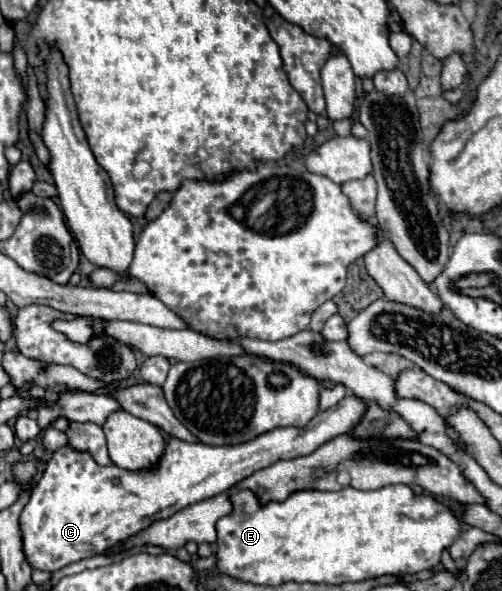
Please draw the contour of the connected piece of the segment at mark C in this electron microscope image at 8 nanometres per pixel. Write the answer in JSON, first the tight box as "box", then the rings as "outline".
{"box":[20,394,368,570],"outline":[[[346,394],[336,406],[328,410],[320,410],[306,426],[296,428],[296,426],[286,426],[286,428],[274,428],[270,432],[264,432],[248,442],[236,444],[236,446],[208,446],[208,444],[190,444],[184,440],[172,438],[170,444],[164,450],[164,456],[152,470],[142,470],[142,472],[128,472],[118,466],[100,466],[94,462],[94,458],[88,452],[76,452],[70,446],[64,446],[52,454],[48,460],[48,466],[42,474],[42,480],[38,486],[32,490],[30,502],[24,506],[22,516],[20,516],[20,528],[22,528],[22,540],[24,540],[24,554],[32,568],[36,570],[60,570],[72,562],[78,562],[82,558],[90,558],[96,554],[106,552],[110,546],[134,536],[142,528],[146,528],[154,520],[162,520],[172,516],[174,512],[202,502],[210,496],[216,496],[246,476],[254,474],[256,470],[262,470],[276,460],[290,460],[298,456],[312,454],[320,444],[326,444],[328,440],[348,434],[356,428],[356,424],[364,418],[368,404],[358,398],[356,394]]]}

